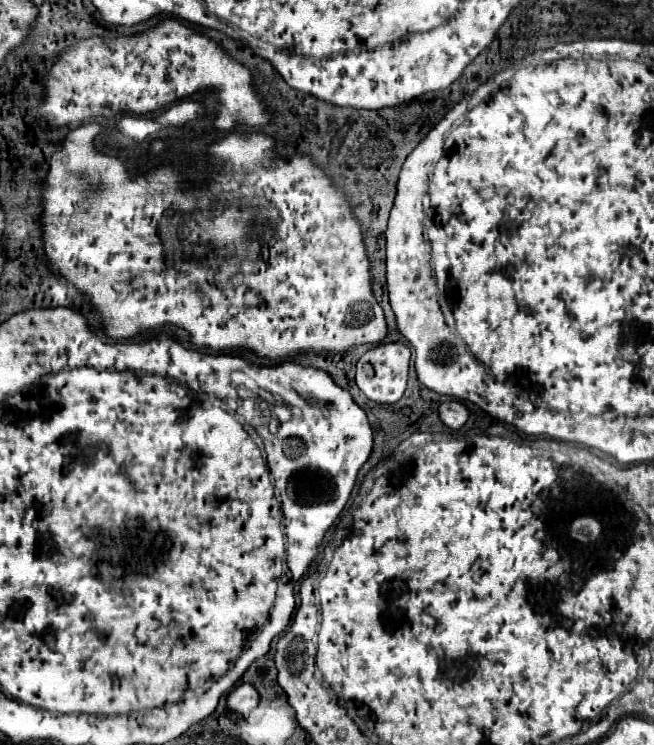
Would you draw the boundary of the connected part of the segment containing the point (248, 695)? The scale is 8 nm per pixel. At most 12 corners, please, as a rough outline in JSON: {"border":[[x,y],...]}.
{"border":[[250,683],[238,685],[228,695],[232,711],[248,713],[260,695]]}

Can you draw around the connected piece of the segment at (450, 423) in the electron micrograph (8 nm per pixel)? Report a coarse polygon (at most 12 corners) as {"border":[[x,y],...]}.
{"border":[[460,401],[442,403],[442,423],[458,431],[470,417]]}

